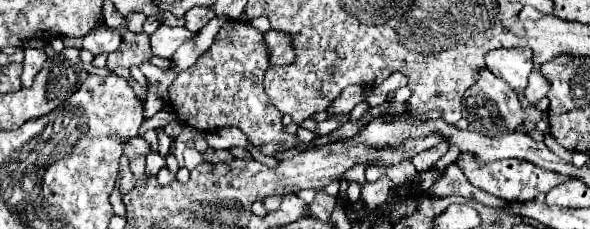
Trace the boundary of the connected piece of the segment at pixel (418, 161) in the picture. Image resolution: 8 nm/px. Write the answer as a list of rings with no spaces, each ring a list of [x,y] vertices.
[[[442,142],[442,144],[438,144],[438,146],[434,146],[434,148],[430,148],[430,150],[424,150],[422,154],[414,156],[410,162],[416,164],[416,170],[418,170],[418,172],[426,172],[426,170],[430,170],[430,168],[434,166],[434,162],[438,162],[446,152],[448,152],[448,146],[444,146],[444,142]]]

